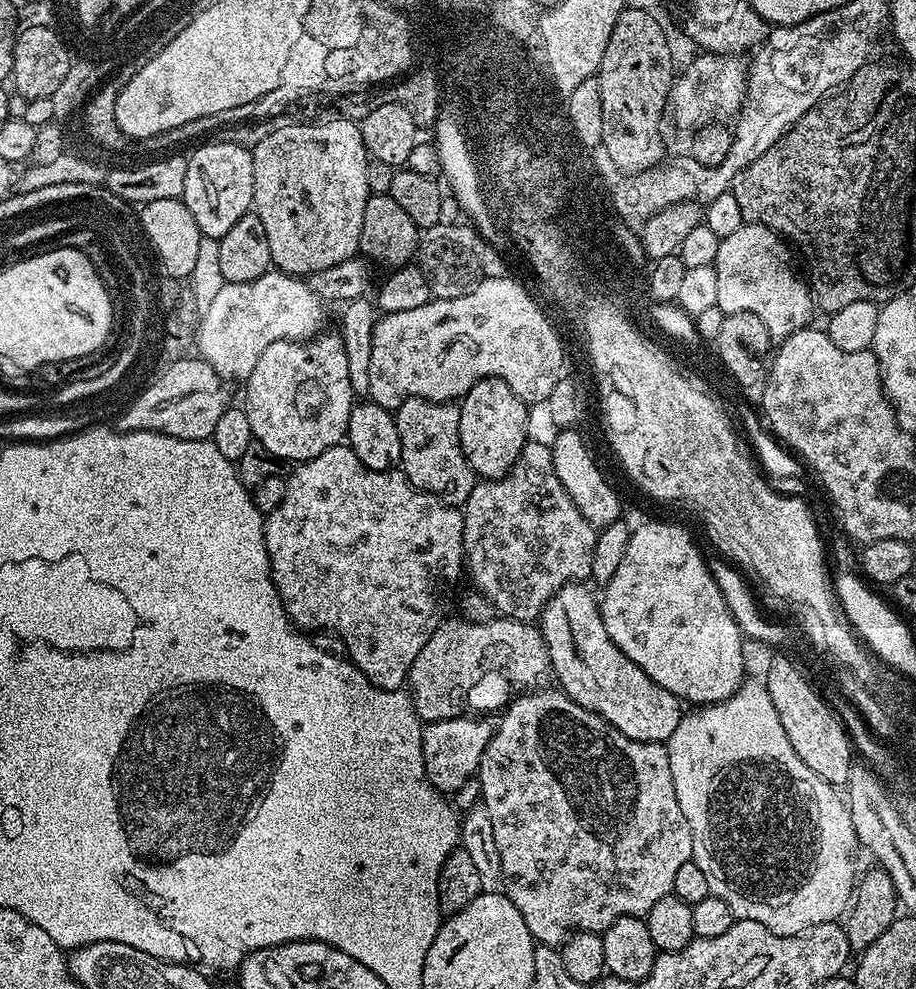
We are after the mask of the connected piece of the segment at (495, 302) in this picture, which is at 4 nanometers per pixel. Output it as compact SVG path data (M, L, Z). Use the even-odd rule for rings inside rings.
M488 274L465 296L449 300L433 298L414 310L381 315L372 330L370 386L367 390L371 403L395 410L407 400L452 402L469 392L477 380L493 376L504 380L525 404L543 405L550 398L550 390L554 390L562 378L563 372L560 371L564 368L565 345L562 340L548 340L553 321L548 320L535 299L524 300L528 292L525 285L508 276Z

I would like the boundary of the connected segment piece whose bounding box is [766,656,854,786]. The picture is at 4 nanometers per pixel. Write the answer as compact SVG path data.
M780 656L768 668L766 687L770 702L774 702L774 710L778 710L778 722L782 722L782 730L786 730L786 738L790 738L790 746L794 746L794 754L818 774L827 784L833 786L847 785L848 775L854 763L854 748L840 717L829 708L817 685L812 685L792 660Z

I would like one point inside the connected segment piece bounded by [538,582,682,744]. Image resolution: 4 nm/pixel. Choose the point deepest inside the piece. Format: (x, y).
(592, 671)

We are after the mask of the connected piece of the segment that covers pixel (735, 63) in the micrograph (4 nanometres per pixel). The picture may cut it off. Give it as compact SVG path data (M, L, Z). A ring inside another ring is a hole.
M714 52L696 54L692 65L684 73L675 77L670 93L670 108L684 124L700 130L707 120L720 116L725 112L730 118L735 117L744 104L747 94L749 69L739 55L717 56Z

